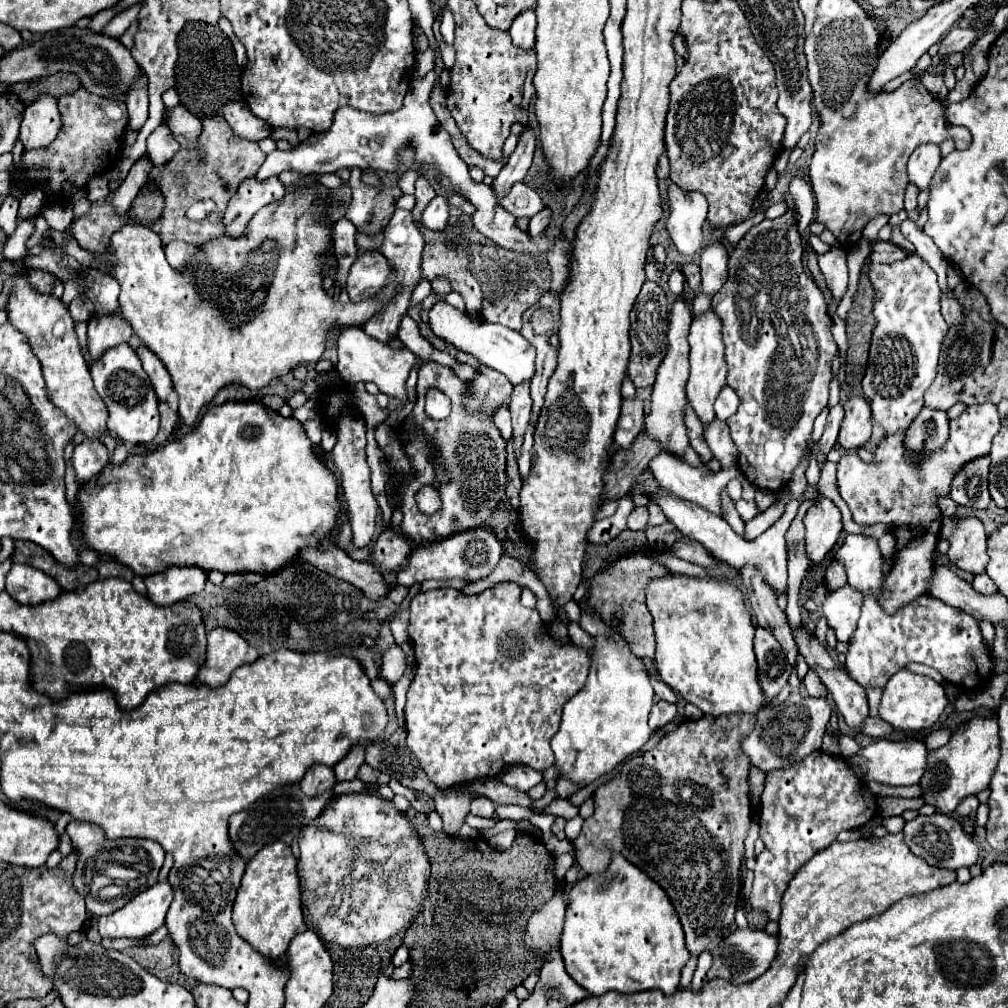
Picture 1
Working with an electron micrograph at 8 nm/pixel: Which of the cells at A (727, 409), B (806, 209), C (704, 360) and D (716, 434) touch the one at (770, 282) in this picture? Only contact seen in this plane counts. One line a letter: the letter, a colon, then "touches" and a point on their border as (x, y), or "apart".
A: touches (738, 401)
B: touches (796, 221)
C: touches (722, 340)
D: touches (733, 441)

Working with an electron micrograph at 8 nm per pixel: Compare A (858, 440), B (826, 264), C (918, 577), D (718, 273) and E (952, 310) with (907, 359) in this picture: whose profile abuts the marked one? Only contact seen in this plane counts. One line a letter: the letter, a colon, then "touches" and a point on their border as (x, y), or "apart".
A: touches (868, 402)
B: apart
C: touches (896, 431)
D: apart
E: touches (940, 309)

